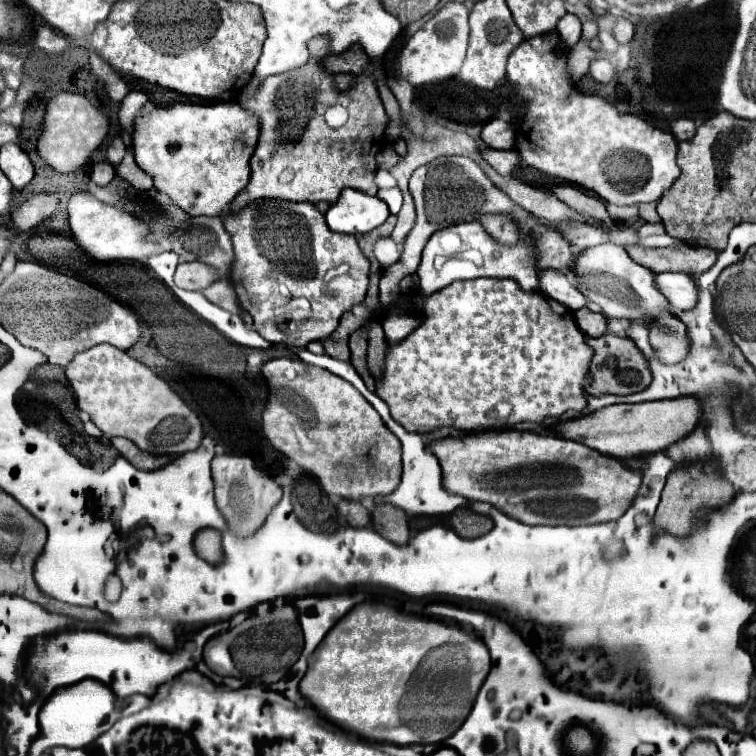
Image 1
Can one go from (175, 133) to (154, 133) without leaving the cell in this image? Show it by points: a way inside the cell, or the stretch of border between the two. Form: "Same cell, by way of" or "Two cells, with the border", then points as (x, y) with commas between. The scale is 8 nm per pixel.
Same cell, by way of (163, 138)

